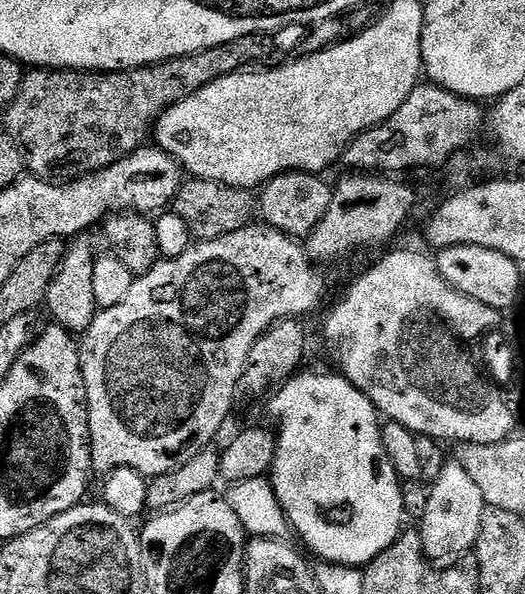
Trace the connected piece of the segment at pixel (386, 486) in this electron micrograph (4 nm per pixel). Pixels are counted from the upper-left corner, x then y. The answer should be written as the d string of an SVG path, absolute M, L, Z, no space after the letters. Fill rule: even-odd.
M300 372L298 375L292 377L290 381L283 382L274 396L266 402L266 404L268 403L268 411L283 424L280 429L277 429L275 461L271 464L269 480L275 489L279 506L283 508L283 513L287 516L288 526L293 530L293 533L296 533L296 535L303 540L304 546L302 545L302 548L306 550L312 558L314 558L313 556L320 557L318 560L328 565L365 567L370 561L377 559L377 555L381 555L381 551L385 551L390 547L391 544L398 539L401 530L404 528L402 489L404 486L401 484L401 478L397 475L397 471L393 467L393 463L389 459L389 455L383 446L381 417L374 403L372 403L353 382L347 380L346 377L340 375L338 372L335 373Z

